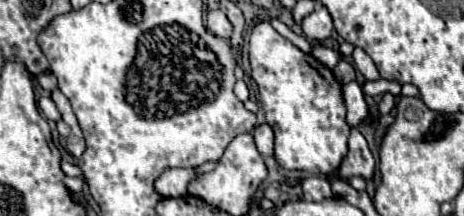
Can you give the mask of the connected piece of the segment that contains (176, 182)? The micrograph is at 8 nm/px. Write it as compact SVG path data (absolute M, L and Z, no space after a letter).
M208 161L200 165L198 169L166 169L162 175L154 181L154 189L162 197L182 197L186 195L186 185L198 175L208 173L216 167L216 161Z

